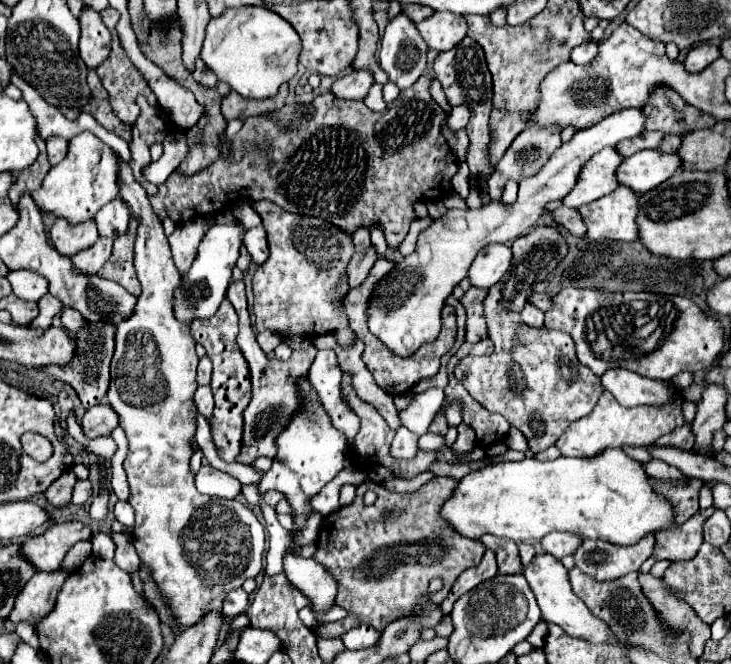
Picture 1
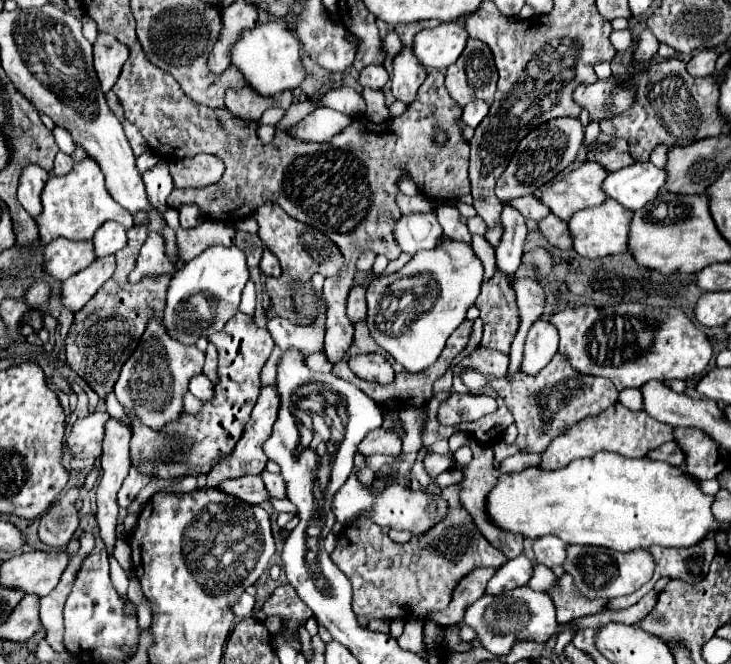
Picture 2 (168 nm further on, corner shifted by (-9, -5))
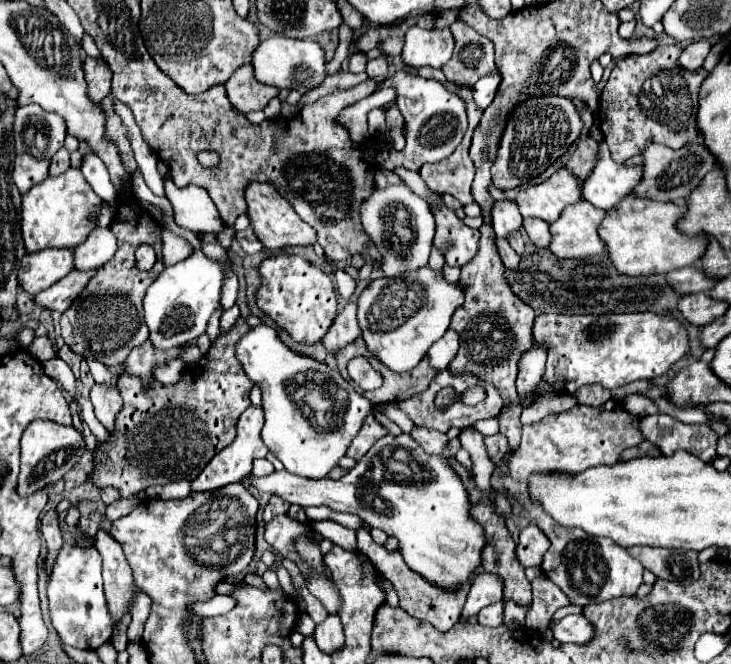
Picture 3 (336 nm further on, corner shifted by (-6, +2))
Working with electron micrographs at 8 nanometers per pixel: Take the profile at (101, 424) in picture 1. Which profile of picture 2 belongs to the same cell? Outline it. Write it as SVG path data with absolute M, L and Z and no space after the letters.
M91 413L85 419L75 421L71 435L67 437L67 447L79 459L97 459L101 455L101 443L105 437L105 421L109 413Z

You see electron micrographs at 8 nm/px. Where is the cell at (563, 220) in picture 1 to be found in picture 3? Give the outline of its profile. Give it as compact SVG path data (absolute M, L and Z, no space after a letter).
M526 218L524 230L526 230L526 234L534 246L546 248L550 244L550 230L548 230L546 222L540 222L538 218Z

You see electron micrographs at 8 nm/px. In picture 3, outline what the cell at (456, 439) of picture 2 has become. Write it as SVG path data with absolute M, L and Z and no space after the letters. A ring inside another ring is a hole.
M388 434L380 438L368 450L368 454L340 480L330 480L330 478L310 480L310 478L290 474L286 470L272 472L270 476L264 478L250 476L250 480L258 490L276 494L288 500L290 504L300 504L300 506L326 504L336 512L350 512L360 516L368 526L376 526L384 530L388 536L396 536L398 552L402 554L406 566L410 566L410 570L414 570L416 574L422 574L426 582L438 586L440 590L450 590L450 588L460 590L472 578L474 572L484 572L482 550L486 546L484 528L474 518L452 518L450 514L450 512L470 512L472 508L466 486L462 484L456 470L450 466L450 460L456 456L460 448L459 437L456 437L449 441L442 454L430 456L418 446L418 442L410 438L410 434L402 434L402 436ZM386 446L398 446L398 448L406 446L402 450L406 460L404 462L394 460L392 452L400 452L400 450L398 448L386 450ZM374 454L380 454L380 458L374 460L374 476L384 474L388 480L394 482L370 482L370 478L366 478L366 470L370 470L370 458L374 458ZM420 462L426 462L430 470ZM430 474L434 474L434 478L430 478ZM398 482L424 482L424 484L398 484ZM438 508L440 514L436 512Z

